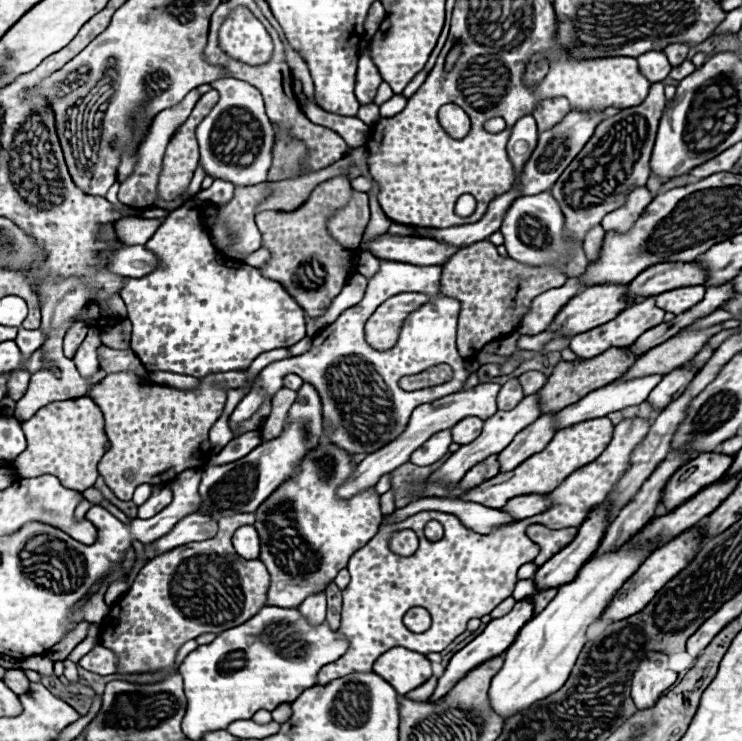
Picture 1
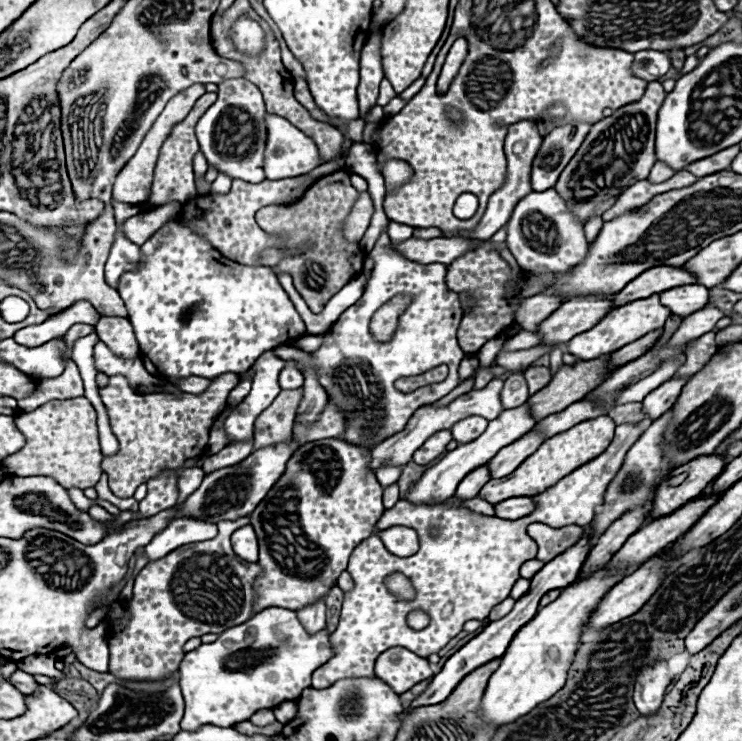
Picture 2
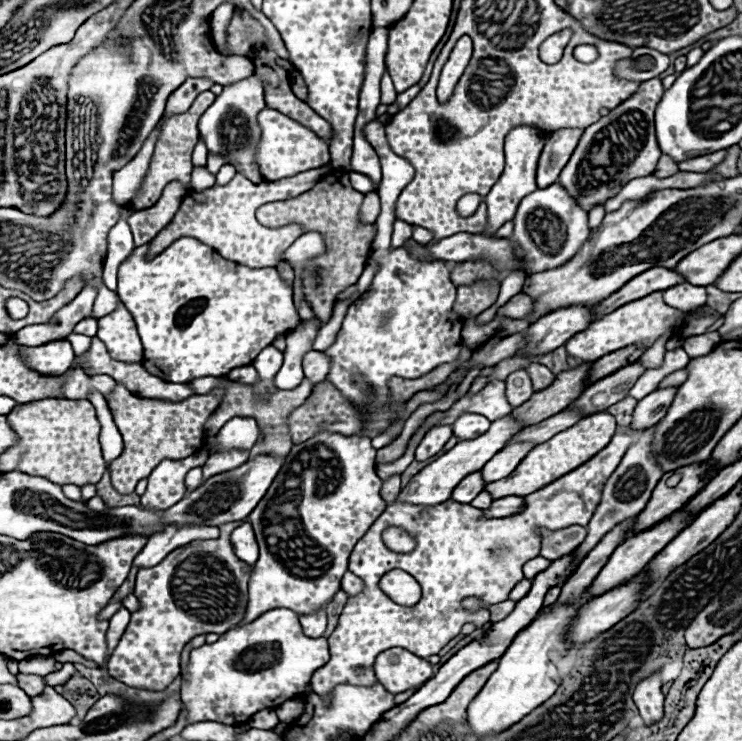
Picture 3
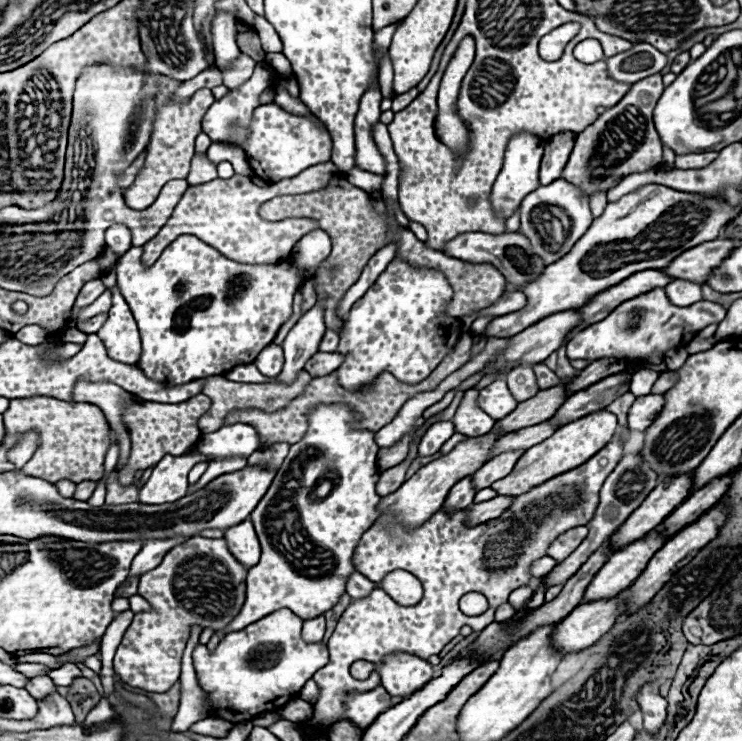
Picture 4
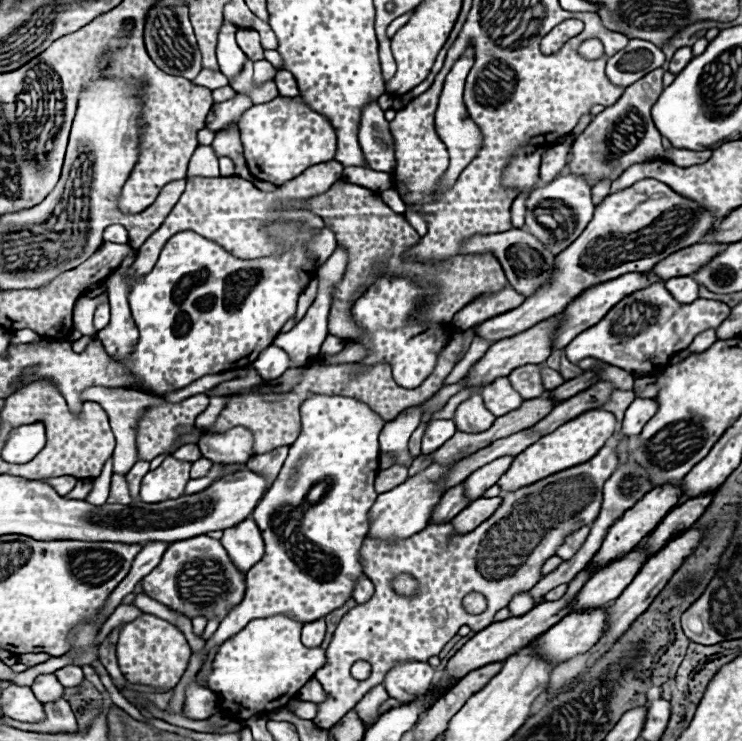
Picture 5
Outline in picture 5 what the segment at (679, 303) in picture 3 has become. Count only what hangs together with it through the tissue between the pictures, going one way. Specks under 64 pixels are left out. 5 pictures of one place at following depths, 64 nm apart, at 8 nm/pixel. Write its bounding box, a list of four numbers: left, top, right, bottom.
[666,276,698,304]

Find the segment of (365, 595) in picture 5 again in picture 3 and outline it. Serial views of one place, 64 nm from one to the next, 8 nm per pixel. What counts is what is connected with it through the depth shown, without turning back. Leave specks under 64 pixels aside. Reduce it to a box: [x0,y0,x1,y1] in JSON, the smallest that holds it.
[342,572,364,596]

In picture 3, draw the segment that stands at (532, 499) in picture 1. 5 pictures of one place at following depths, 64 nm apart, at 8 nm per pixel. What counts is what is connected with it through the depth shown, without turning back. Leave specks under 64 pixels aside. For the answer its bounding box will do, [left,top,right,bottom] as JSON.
[482,496,524,518]

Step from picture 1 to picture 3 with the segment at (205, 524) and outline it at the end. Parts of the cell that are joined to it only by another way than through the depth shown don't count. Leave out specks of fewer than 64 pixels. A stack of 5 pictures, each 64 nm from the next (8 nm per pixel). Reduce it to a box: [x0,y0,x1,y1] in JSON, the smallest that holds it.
[134,526,220,568]

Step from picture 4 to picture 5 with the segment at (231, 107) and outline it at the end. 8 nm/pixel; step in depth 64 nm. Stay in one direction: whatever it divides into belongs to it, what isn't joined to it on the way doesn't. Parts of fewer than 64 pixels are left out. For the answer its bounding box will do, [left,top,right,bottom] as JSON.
[206,60,276,132]

